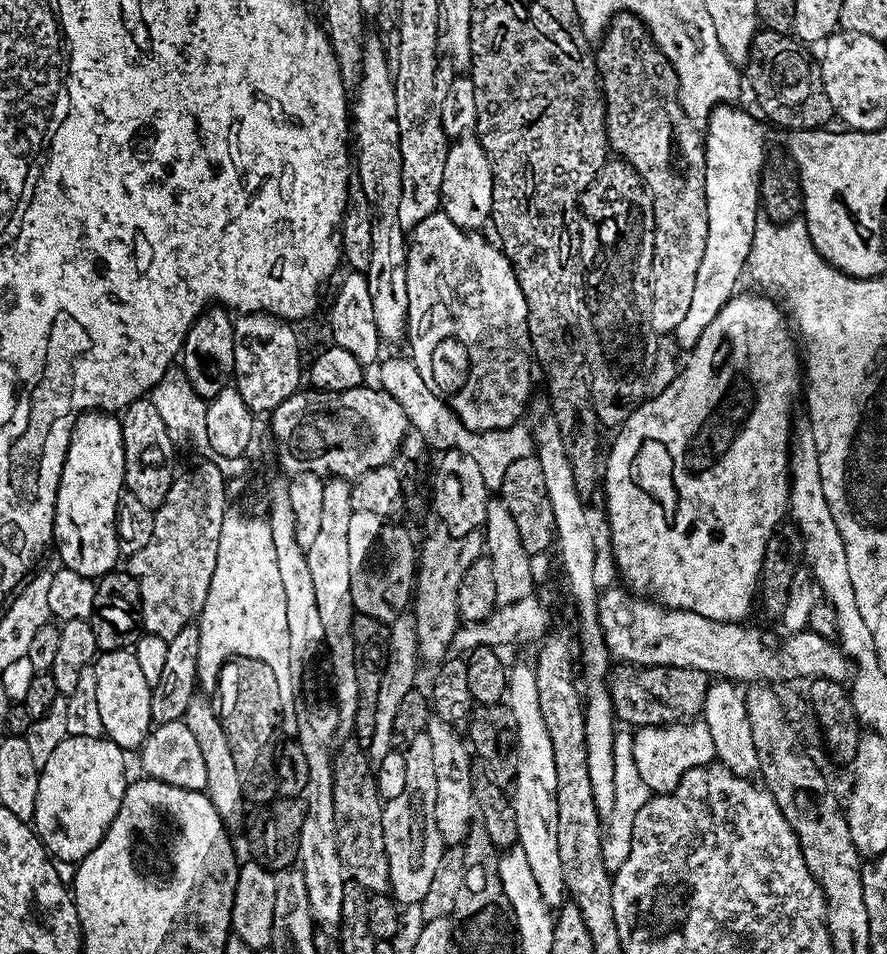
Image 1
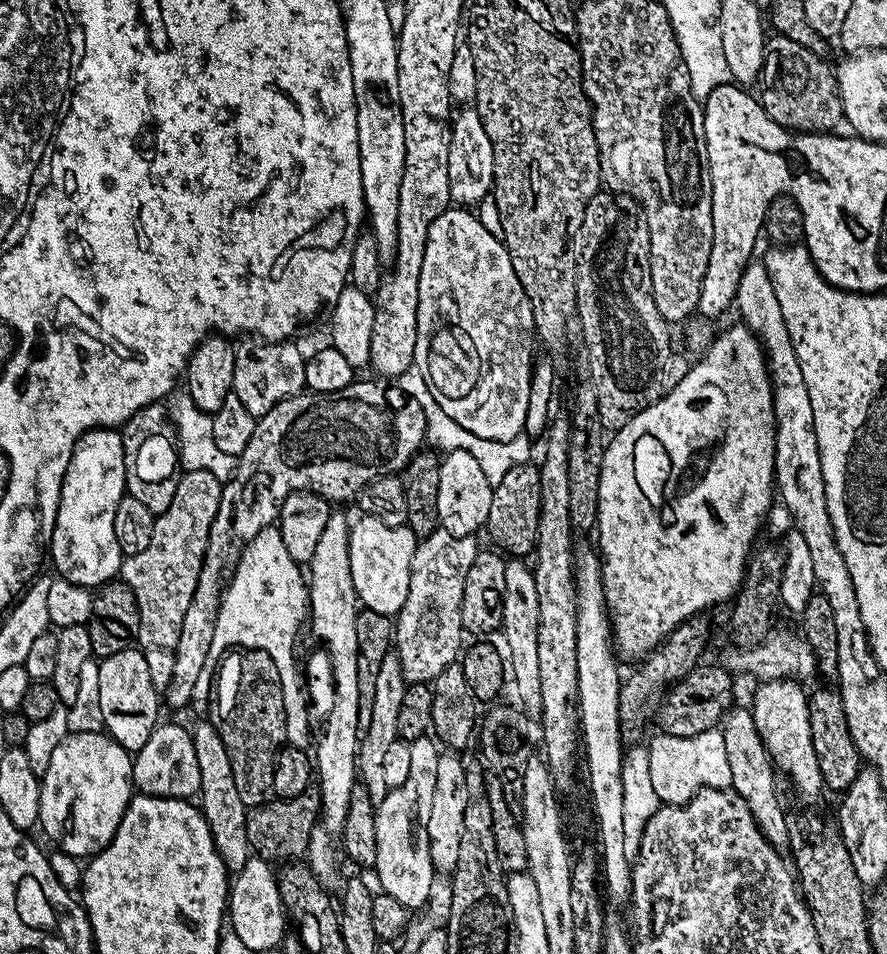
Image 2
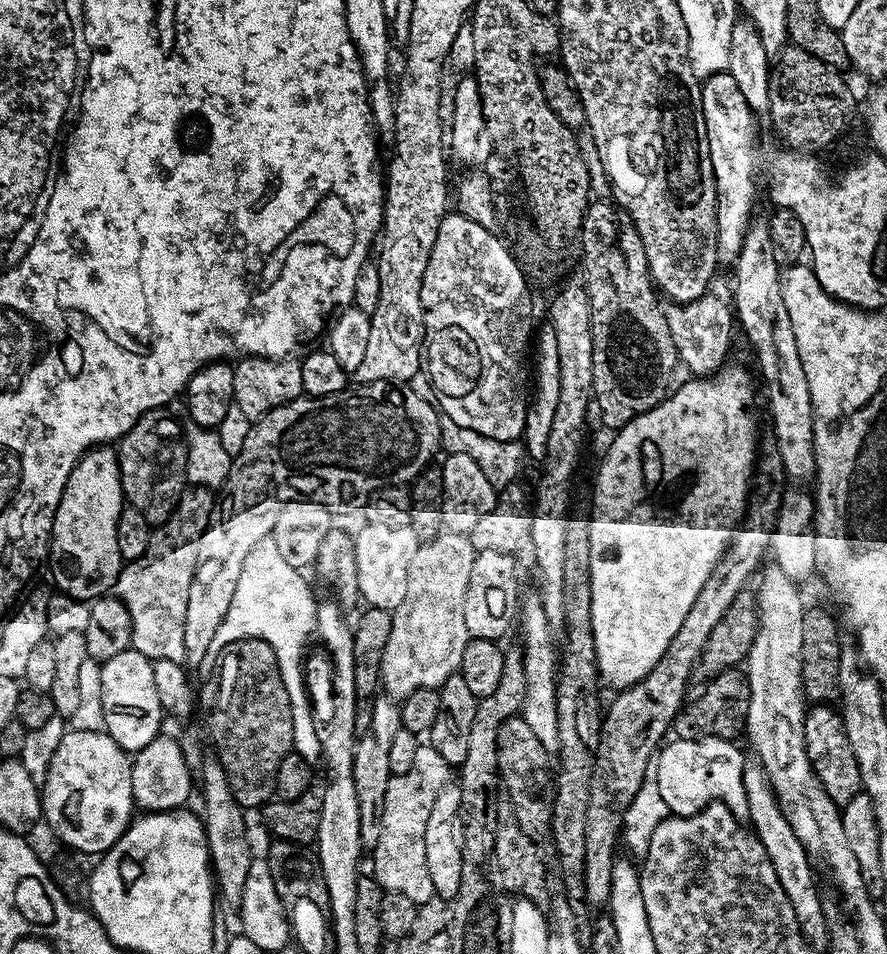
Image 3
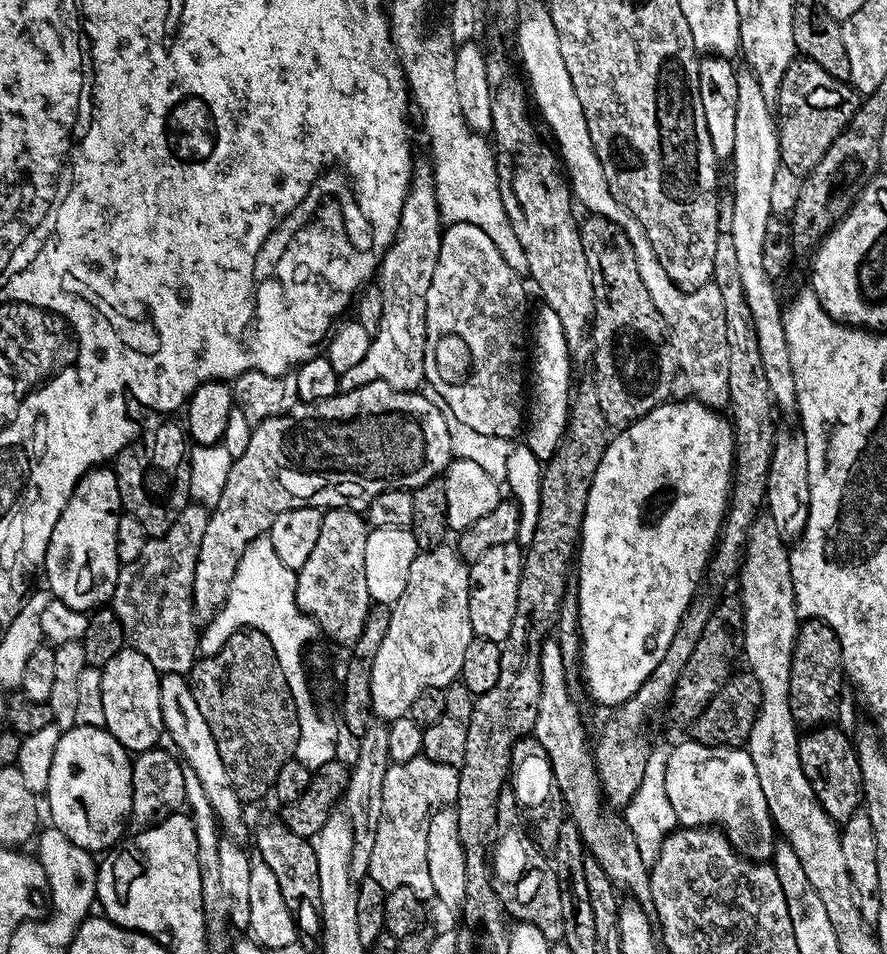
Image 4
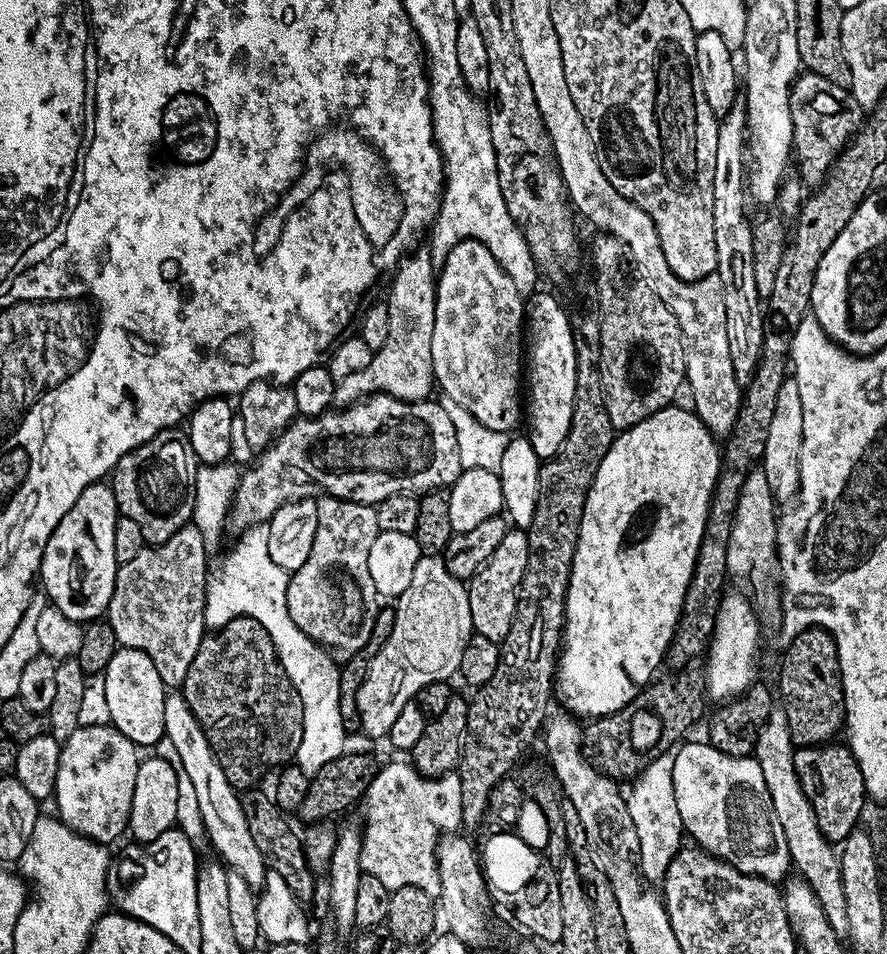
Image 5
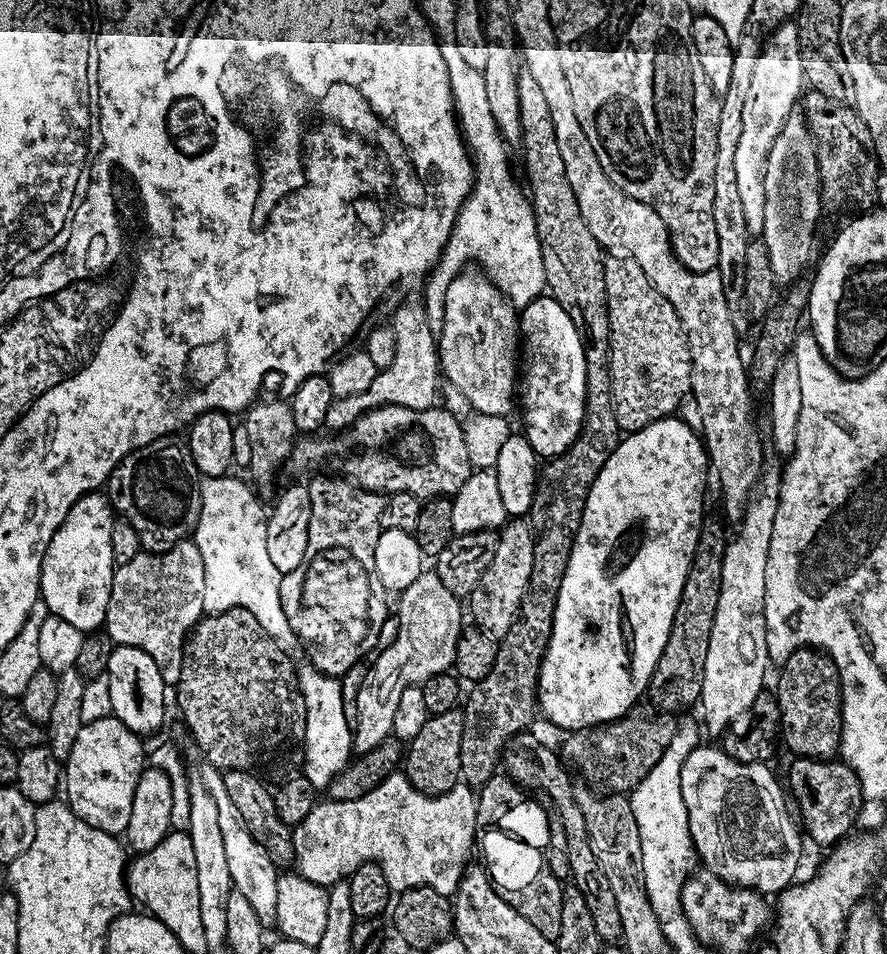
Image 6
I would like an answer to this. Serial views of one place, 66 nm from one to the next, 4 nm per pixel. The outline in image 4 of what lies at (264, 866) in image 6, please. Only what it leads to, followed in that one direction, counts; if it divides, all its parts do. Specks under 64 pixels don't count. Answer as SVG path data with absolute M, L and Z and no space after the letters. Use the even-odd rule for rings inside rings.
M163 673L160 678L158 702L162 702L162 718L164 732L180 747L179 755L183 763L194 774L198 774L198 782L202 782L202 790L206 790L206 798L216 815L217 824L231 839L240 842L249 835L250 828L244 825L245 805L238 798L234 786L230 786L230 774L226 774L226 766L222 766L222 757L218 755L218 742L214 742L214 734L210 734L210 726L206 726L206 718L202 718L202 710L198 710L198 702L194 702L194 694L188 676Z

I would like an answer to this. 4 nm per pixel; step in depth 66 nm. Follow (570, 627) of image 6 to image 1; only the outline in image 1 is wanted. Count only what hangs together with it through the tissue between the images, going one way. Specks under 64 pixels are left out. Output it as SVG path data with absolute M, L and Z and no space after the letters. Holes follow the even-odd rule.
M742 294L729 298L710 326L702 331L702 336L687 357L689 360L683 361L673 384L645 399L639 408L634 409L630 418L615 433L617 436L612 450L609 454L607 451L602 474L602 496L604 492L604 504L608 507L608 536L612 539L612 556L616 559L616 568L624 575L623 583L633 593L647 594L665 609L697 612L708 619L746 621L744 619L752 608L752 599L755 601L758 596L760 571L768 543L781 527L780 519L789 515L788 462L790 437L794 431L792 399L802 392L802 356L798 351L797 337L786 319L785 309L775 299L772 300L764 296Z

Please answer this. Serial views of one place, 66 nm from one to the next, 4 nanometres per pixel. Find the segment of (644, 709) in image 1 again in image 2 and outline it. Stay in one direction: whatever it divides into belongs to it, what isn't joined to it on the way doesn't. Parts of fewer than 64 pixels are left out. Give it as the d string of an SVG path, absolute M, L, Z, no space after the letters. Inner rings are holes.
M704 662L690 670L684 678L668 688L660 701L659 731L666 736L693 736L716 728L723 721L724 713L733 707L732 680L734 680L733 673L716 662L713 664Z

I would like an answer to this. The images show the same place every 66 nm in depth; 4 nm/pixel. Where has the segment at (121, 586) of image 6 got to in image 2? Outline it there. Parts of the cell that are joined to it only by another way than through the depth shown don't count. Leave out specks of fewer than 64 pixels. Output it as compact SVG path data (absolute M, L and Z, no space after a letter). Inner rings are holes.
M206 470L185 471L176 481L170 506L166 506L166 510L156 516L150 546L146 546L142 554L123 557L118 576L126 586L130 586L138 602L136 639L141 649L174 650L178 646L182 618L186 618L186 610L198 586L198 574L204 565L210 526L218 514L221 498L221 480Z

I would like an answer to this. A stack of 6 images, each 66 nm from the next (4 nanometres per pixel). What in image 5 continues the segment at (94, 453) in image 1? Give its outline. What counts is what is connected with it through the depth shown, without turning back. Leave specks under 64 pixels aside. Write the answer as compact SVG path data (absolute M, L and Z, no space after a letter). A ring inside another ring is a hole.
M108 482L91 484L78 494L78 502L66 510L62 522L54 526L54 534L46 542L38 573L42 591L48 595L51 607L62 610L66 618L81 622L101 619L107 613L114 594L116 569L114 558L114 526L118 509Z

